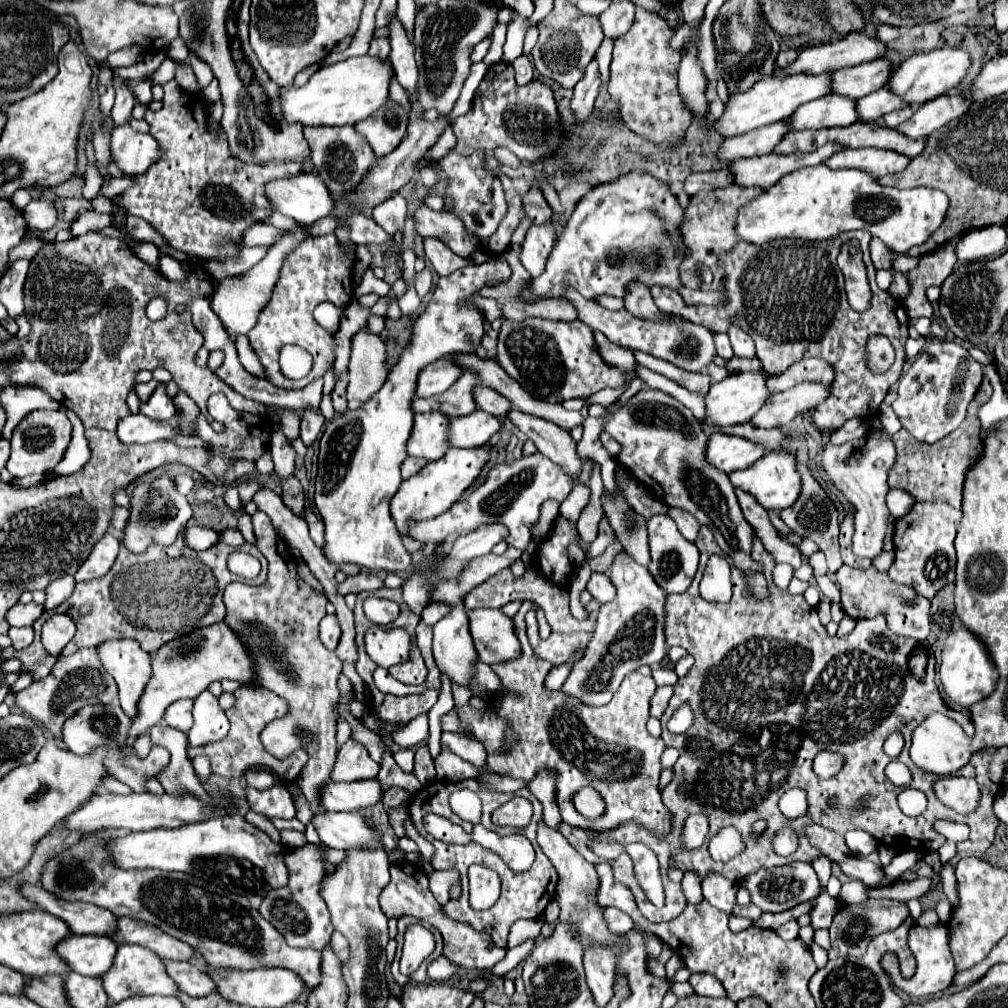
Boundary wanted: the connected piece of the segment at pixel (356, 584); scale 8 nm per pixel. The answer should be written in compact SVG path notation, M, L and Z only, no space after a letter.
M368 572L368 574L356 574L356 576L348 576L344 582L338 584L338 593L342 596L346 596L348 592L354 592L354 594L358 594L358 592L362 592L362 590L376 590L376 588L382 588L384 586L384 582L376 576L376 574L372 574L372 572Z

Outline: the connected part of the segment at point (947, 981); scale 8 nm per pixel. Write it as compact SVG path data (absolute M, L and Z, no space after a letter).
M914 924L910 928L910 934L908 934L908 946L910 946L916 962L918 962L918 970L916 970L916 974L910 980L904 980L900 976L894 952L886 952L882 956L882 968L890 976L892 984L909 996L917 998L920 995L928 996L940 992L940 990L946 990L952 984L952 980L954 980L954 976L958 972L956 970L956 962L954 962L954 958L950 954L950 932L948 932L948 926L946 924L936 924L932 928L924 928L920 924Z

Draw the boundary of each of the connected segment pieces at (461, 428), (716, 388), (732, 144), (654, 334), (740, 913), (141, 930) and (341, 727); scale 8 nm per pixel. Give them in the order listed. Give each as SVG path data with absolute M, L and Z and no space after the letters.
M474 410L468 416L452 418L450 426L450 446L458 448L476 448L486 442L500 430L500 420L484 410Z
M760 368L760 370L754 370L754 372L730 374L730 376L724 378L722 382L712 384L708 396L704 398L704 402L706 402L706 424L704 424L704 428L748 422L748 420L764 406L766 398L770 396L770 390L768 390L768 386L766 386L766 380L768 380L768 378L770 378L770 374L766 374L766 372Z
M776 122L770 126L762 126L758 130L752 130L750 134L740 134L734 138L726 138L722 148L718 150L718 156L724 160L738 160L738 158L752 158L752 156L764 156L778 146L778 142L790 132L790 126L784 122Z
M566 286L566 294L562 294L562 298L566 298L568 302L574 302L574 308L578 310L578 320L582 320L584 324L588 324L594 330L600 330L610 342L614 342L622 348L642 350L646 354L668 360L670 364L684 368L684 370L690 370L690 372L702 372L712 362L712 358L716 354L714 342L712 342L712 332L706 330L704 326L696 326L688 320L678 318L672 324L658 324L658 322L634 318L626 310L610 312L610 310L602 308L598 302L582 298L582 294L578 294L576 290L570 290L570 286Z
M750 903L748 906L742 907L736 904L732 912L732 915L735 914L735 916L749 918L754 921L757 920L762 915L762 913L763 912L757 906Z
M118 918L118 930L114 934L114 940L118 944L146 946L164 960L190 962L194 958L194 948L190 948L186 942L164 934L156 926L150 926L146 922L132 920L132 918Z
M339 719L338 721L336 740L339 751L342 745L350 738L352 731L350 724L346 720Z

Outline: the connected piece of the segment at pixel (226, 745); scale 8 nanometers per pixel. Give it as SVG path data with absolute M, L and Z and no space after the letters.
M240 686L238 690L234 690L236 702L232 708L226 710L226 716L230 718L230 732L226 734L226 738L218 740L218 742L210 742L206 746L198 746L198 748L188 748L188 756L208 756L212 762L212 770L220 776L226 778L234 778L234 776L242 776L248 768L268 768L272 774L276 774L280 780L284 778L286 784L294 782L300 774L300 770L306 766L308 762L308 754L306 750L298 748L294 750L288 758L278 760L274 756L270 756L262 742L260 742L260 732L264 730L264 726L272 720L282 718L284 714L288 714L288 702L280 696L274 696L270 690L262 688L262 686Z

